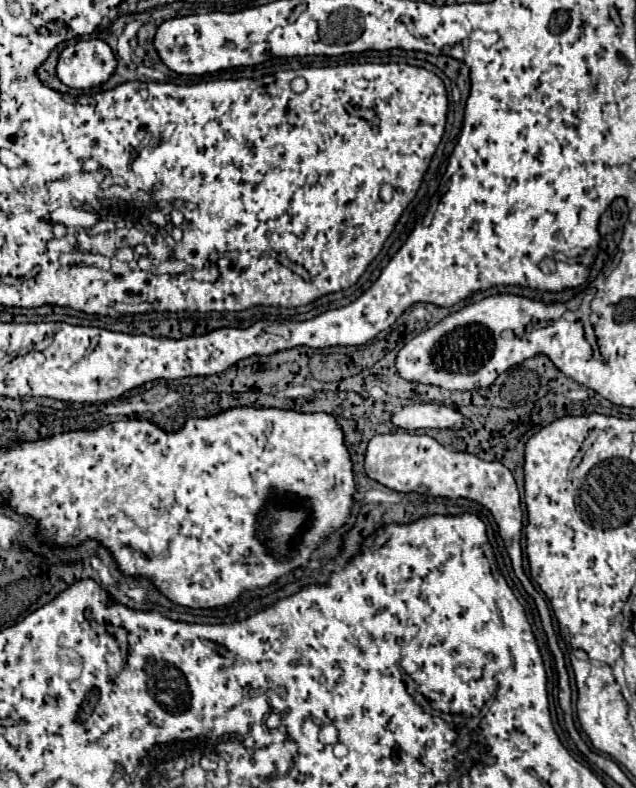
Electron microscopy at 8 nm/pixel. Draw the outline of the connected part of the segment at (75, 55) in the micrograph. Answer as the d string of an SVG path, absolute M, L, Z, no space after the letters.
M79 40L59 54L57 76L69 88L87 90L107 82L115 66L117 60L107 42Z

